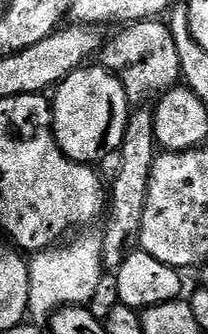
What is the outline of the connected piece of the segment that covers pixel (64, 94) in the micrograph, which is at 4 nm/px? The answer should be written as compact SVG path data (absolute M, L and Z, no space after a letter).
M95 63L75 69L66 79L59 82L53 93L51 125L55 129L57 143L66 157L80 161L83 165L102 162L104 157L121 148L127 130L128 116L129 106L125 87L121 87L121 83L110 71Z

